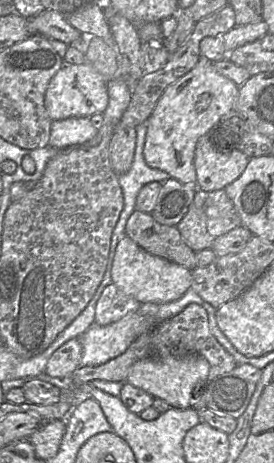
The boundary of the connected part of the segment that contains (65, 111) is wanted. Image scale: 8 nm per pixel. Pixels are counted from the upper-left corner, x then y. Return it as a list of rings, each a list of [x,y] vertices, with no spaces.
[[[87,61],[77,65],[63,63],[47,86],[44,105],[52,121],[103,113],[108,105],[107,82]]]

